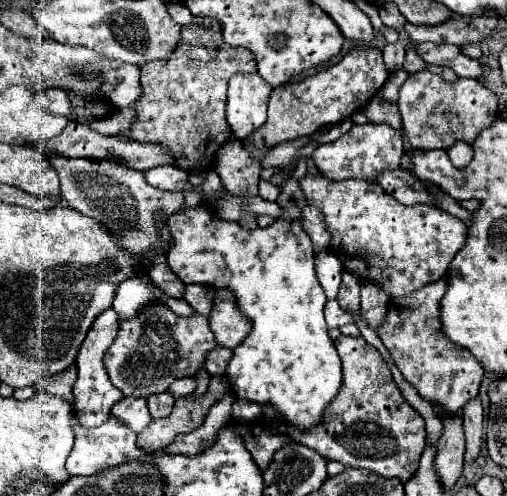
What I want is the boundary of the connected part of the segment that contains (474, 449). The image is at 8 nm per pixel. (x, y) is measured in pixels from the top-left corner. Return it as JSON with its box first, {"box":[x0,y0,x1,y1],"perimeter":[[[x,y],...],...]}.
{"box":[462,398,484,462],"perimeter":[[[472,398],[462,408],[462,422],[466,432],[466,462],[474,462],[483,444],[484,416],[480,398]]]}

